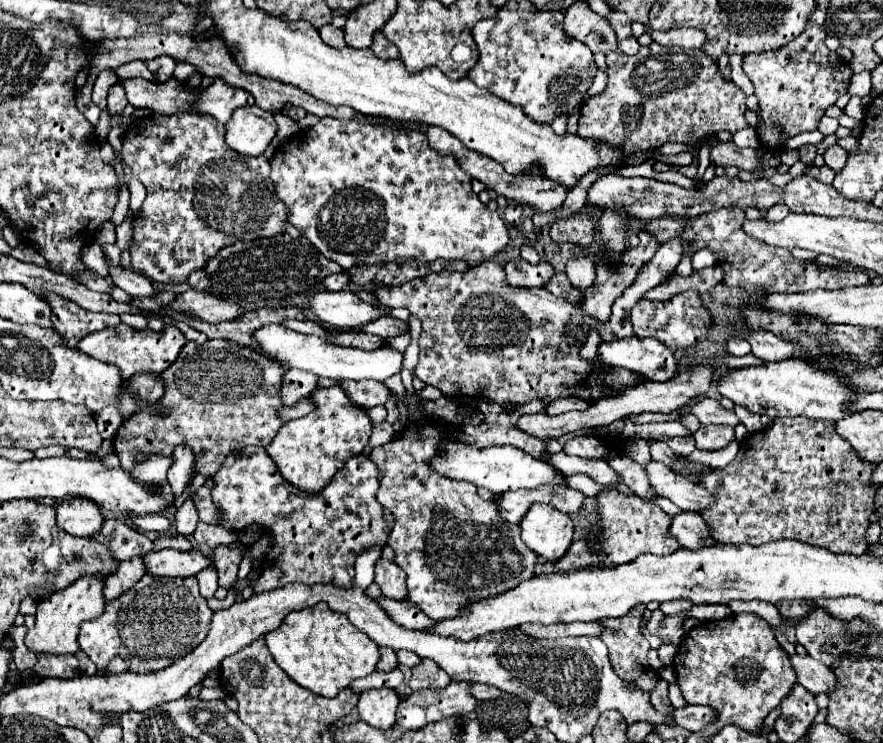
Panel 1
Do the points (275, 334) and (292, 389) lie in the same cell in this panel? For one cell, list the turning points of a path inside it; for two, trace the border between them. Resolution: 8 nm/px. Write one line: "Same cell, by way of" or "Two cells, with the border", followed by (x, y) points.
Two cells, with the border (287, 370), (293, 368), (299, 369), (305, 372), (314, 373), (314, 375), (317, 375), (319, 378)

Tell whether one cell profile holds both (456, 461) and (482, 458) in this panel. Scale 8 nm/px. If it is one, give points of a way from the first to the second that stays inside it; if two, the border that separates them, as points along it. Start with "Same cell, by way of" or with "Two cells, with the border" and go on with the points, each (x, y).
Same cell, by way of (469, 460)

